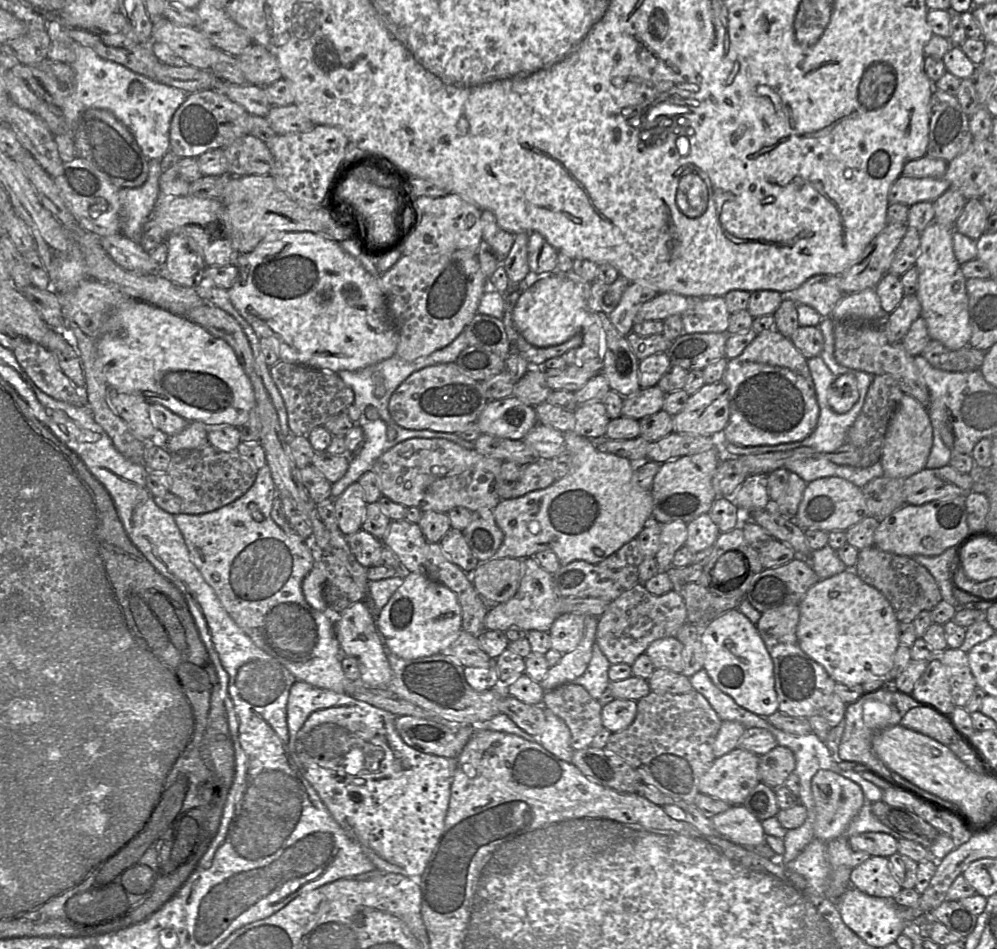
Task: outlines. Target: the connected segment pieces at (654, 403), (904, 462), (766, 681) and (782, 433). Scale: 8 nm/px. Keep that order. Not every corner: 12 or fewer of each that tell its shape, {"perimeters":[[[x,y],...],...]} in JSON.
{"perimeters":[[[658,385],[624,399],[621,414],[637,421],[663,410]],[[902,397],[885,435],[884,476],[926,468],[933,427],[926,406]],[[737,608],[701,629],[712,682],[746,710],[778,710],[773,660]],[[775,329],[728,360],[721,441],[801,441],[820,407],[807,358]]]}

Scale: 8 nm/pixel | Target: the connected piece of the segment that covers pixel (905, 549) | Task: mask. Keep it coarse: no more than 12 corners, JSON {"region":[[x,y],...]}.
{"region":[[965,496],[904,504],[874,546],[938,556],[969,530]]}

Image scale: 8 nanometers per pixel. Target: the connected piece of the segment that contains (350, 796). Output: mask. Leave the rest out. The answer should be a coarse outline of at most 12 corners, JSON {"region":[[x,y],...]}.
{"region":[[297,680],[288,755],[384,873],[418,879],[456,759]]}

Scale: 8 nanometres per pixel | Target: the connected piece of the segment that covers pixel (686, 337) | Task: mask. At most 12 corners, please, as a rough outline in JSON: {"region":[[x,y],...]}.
{"region":[[727,333],[683,334],[665,353],[703,370],[725,357]]}

